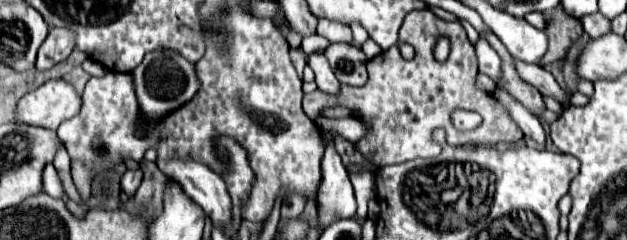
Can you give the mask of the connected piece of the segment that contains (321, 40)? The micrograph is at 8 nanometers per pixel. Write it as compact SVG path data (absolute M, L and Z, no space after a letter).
M315 33L302 40L301 48L306 54L311 54L313 52L323 52L329 45L330 42L326 38Z

